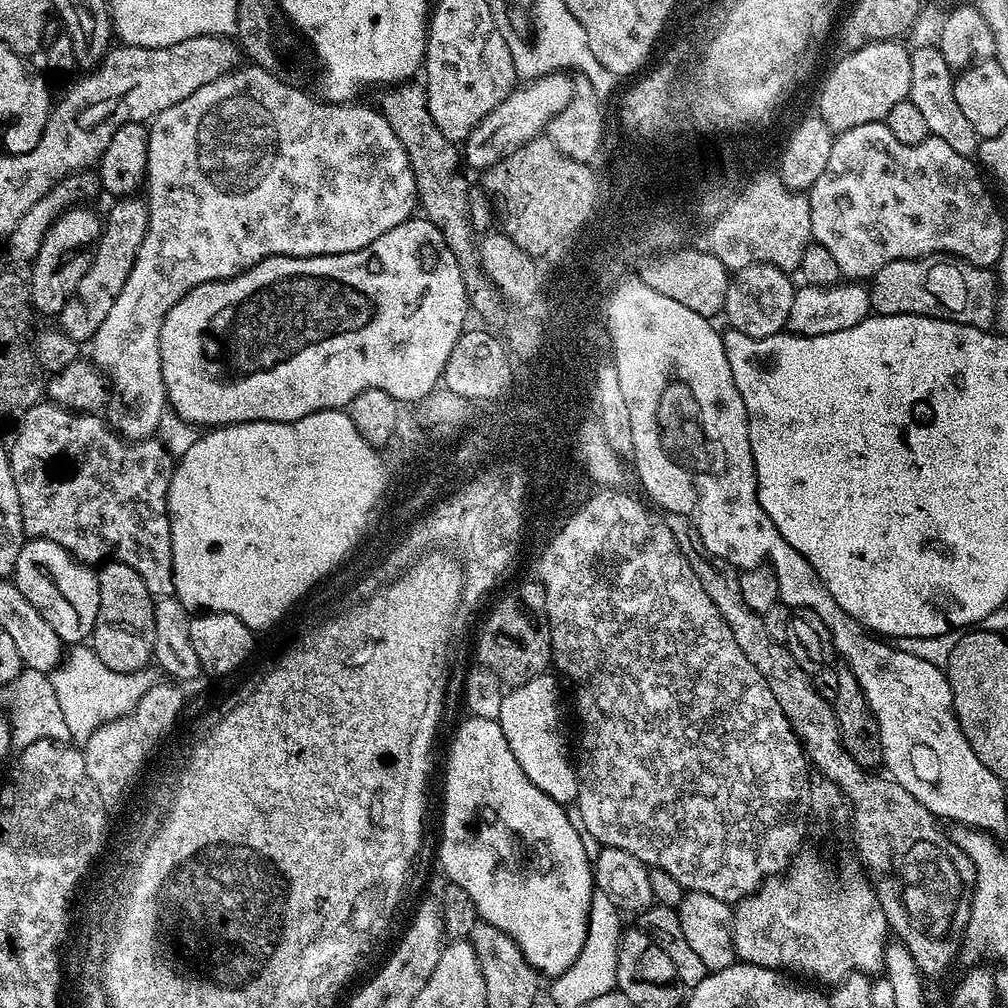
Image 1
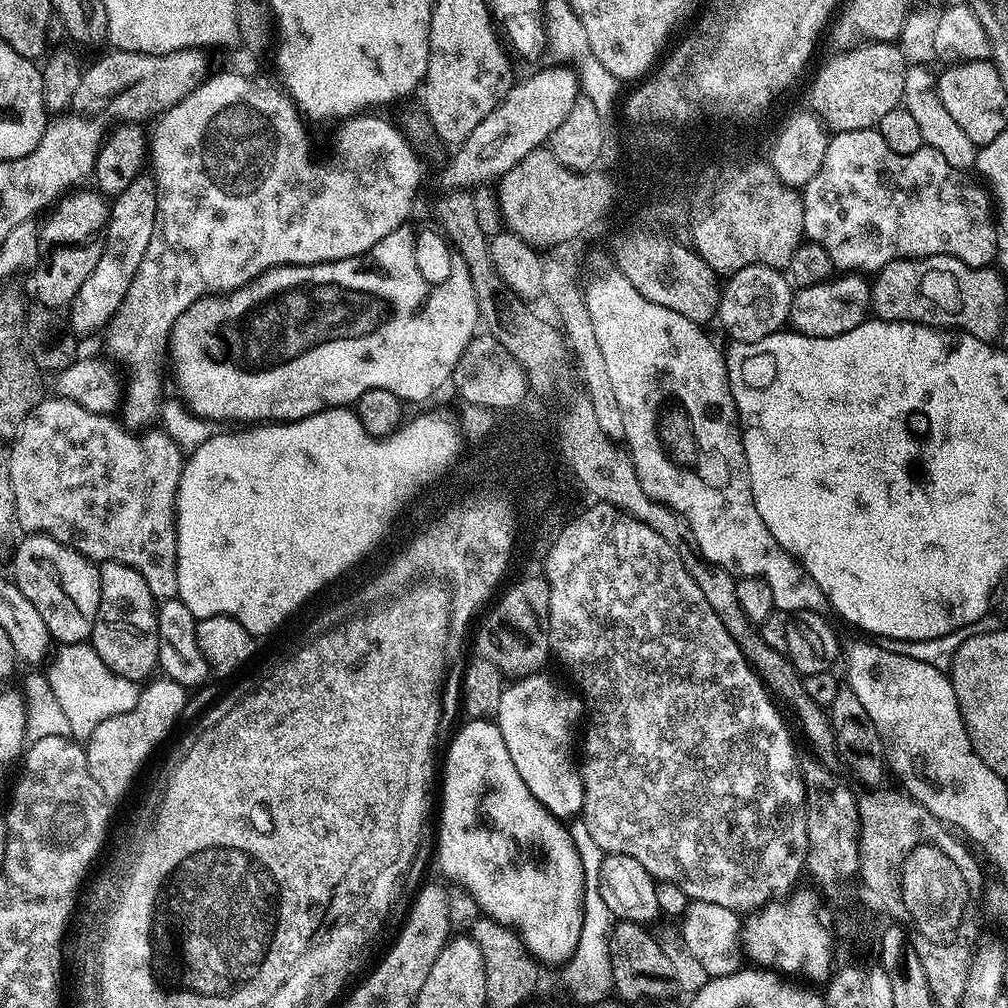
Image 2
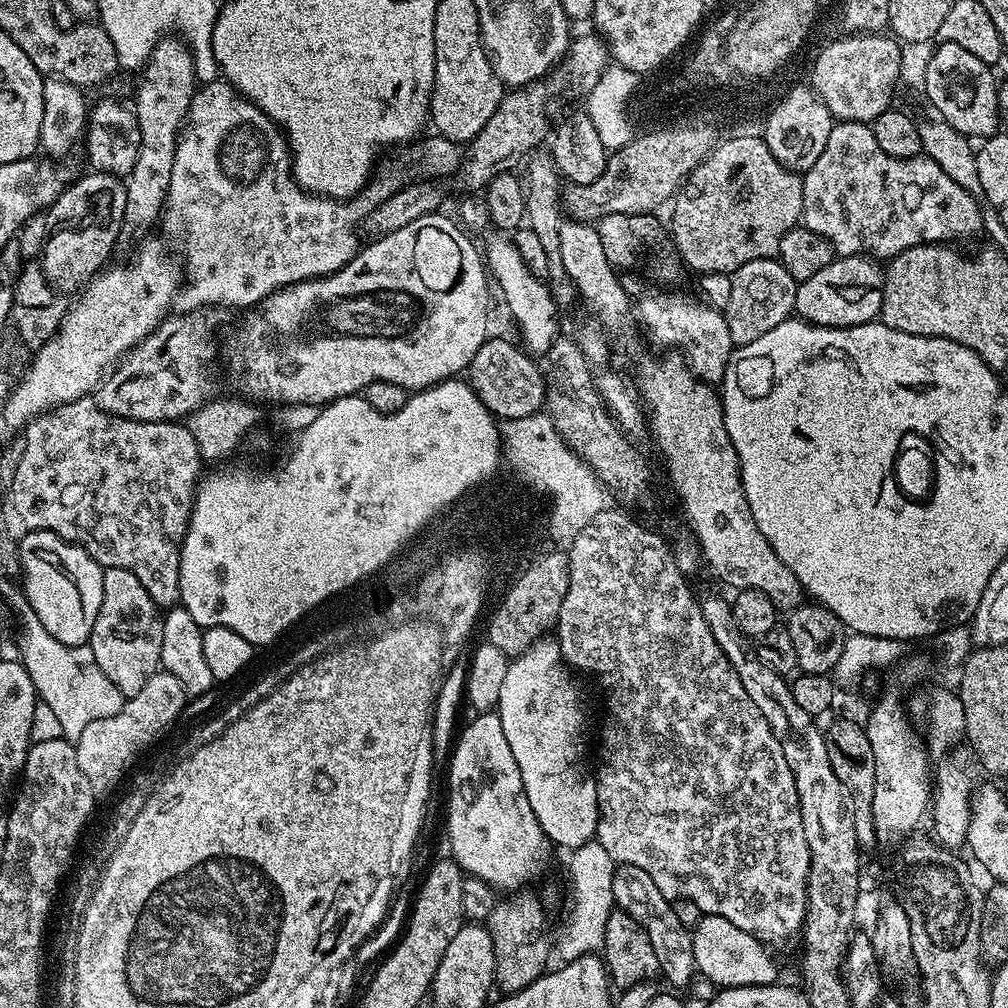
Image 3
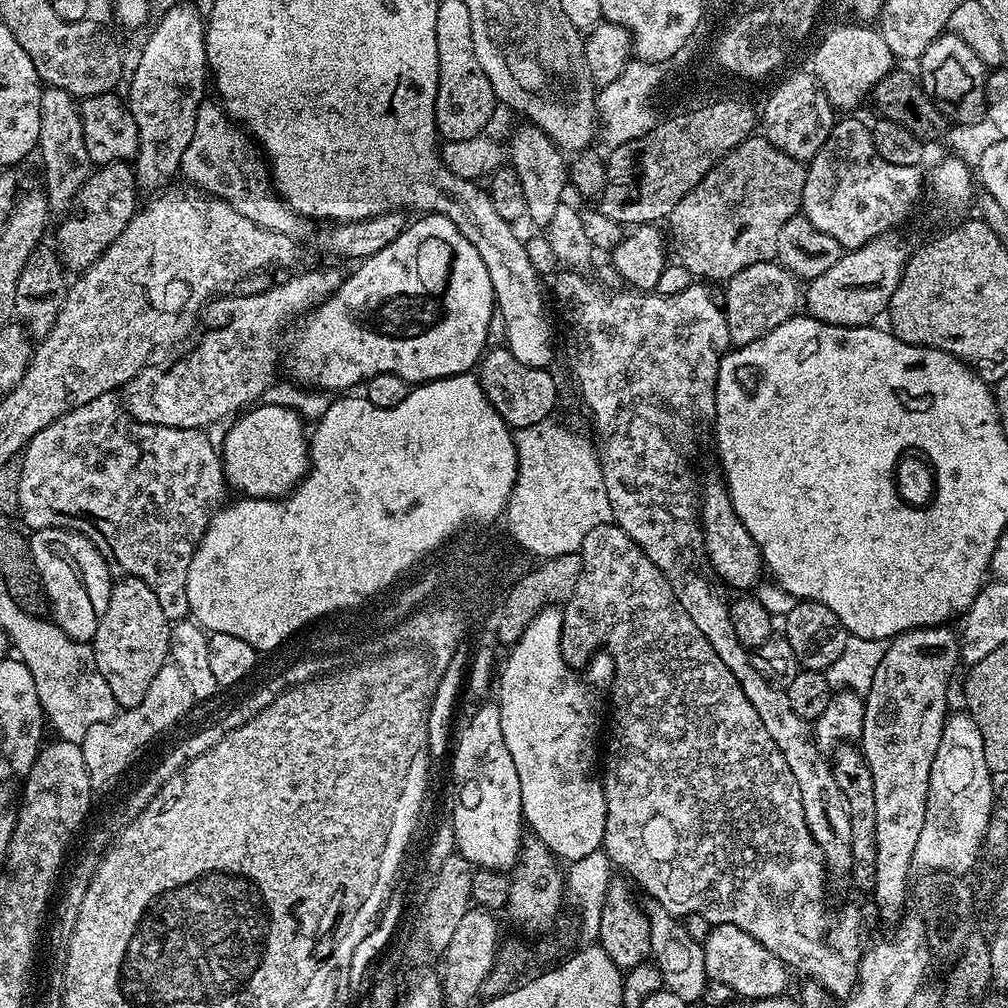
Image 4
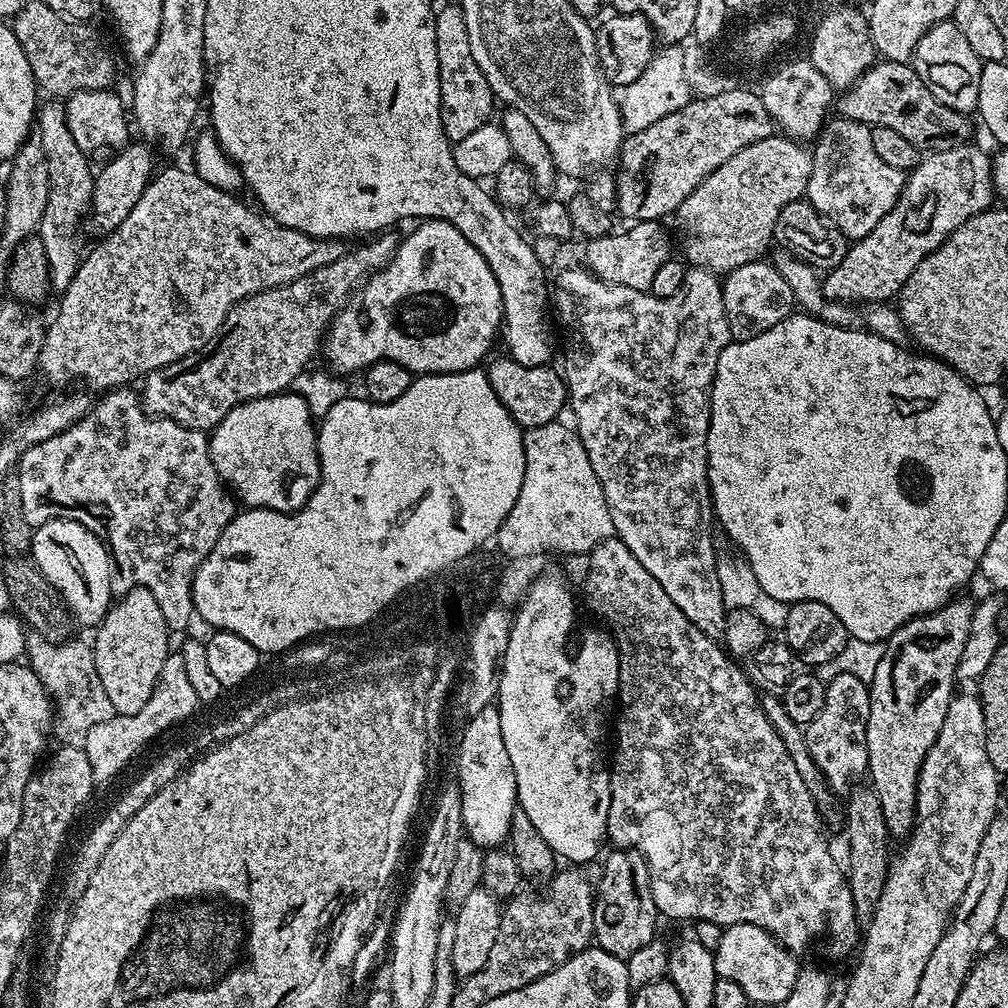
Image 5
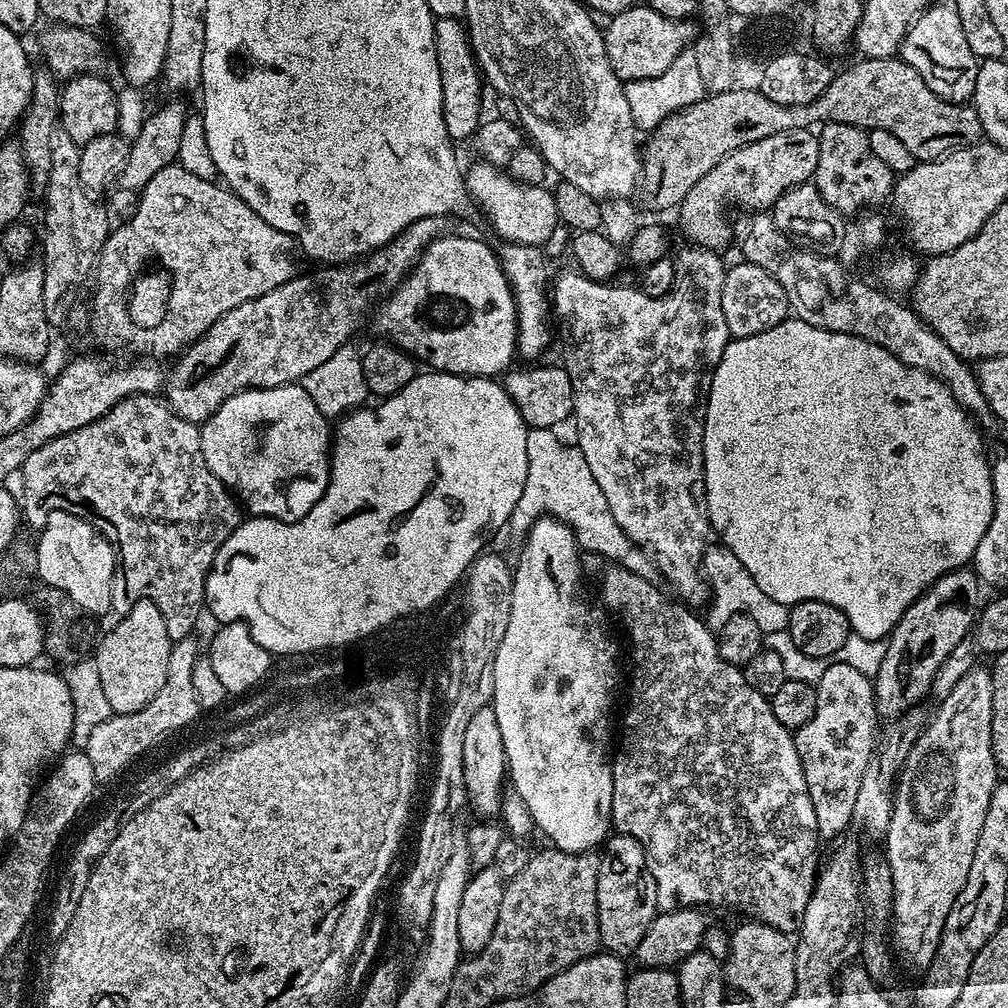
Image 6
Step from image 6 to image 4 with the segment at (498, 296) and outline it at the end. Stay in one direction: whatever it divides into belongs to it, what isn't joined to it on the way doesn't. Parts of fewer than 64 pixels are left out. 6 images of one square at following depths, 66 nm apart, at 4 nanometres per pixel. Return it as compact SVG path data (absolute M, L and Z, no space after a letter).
M424 214L416 221L409 223L400 229L398 238L386 246L386 250L378 250L378 254L367 256L355 265L356 268L351 273L345 275L343 282L314 310L299 321L300 329L296 332L296 376L295 379L301 385L309 389L321 389L329 394L340 394L345 390L352 390L357 386L363 385L371 376L377 376L383 372L393 372L398 374L398 378L407 380L409 385L415 386L430 380L445 380L448 376L462 376L471 373L479 365L486 349L489 347L488 331L492 328L492 316L494 320L494 290L490 286L490 274L486 271L486 265L482 263L482 258L478 258L478 250L450 222L450 218L435 214Z

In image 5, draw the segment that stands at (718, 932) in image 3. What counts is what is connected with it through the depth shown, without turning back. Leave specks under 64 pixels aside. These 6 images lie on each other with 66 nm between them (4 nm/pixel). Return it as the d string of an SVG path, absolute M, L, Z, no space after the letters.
M729 924L714 950L714 966L719 979L729 979L745 991L753 1005L783 1006L796 985L797 957L776 942L766 930L753 924Z

